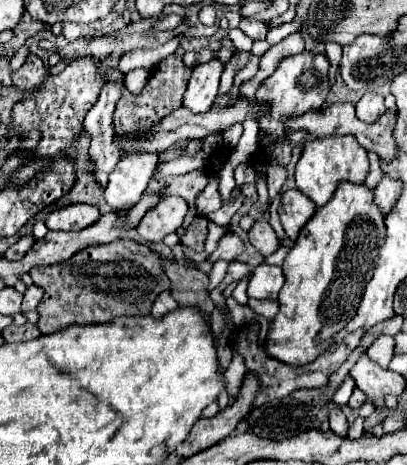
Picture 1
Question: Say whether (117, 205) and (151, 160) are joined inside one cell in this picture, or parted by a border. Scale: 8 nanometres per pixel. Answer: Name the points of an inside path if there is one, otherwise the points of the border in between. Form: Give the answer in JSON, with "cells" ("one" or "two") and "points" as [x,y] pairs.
{"cells":"one","points":[[140,183]]}

